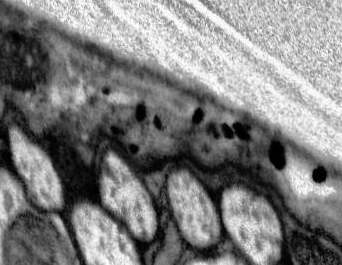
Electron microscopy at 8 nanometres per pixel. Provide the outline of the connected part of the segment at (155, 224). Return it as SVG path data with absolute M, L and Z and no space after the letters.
M113 148L105 150L103 160L101 160L101 174L99 174L99 188L97 188L97 200L99 204L119 222L123 222L127 226L127 230L131 232L131 236L139 242L139 244L151 244L157 238L159 232L159 216L157 216L157 208L155 202L149 194L149 190L145 188L143 180L135 174L135 170L131 168L131 164Z

